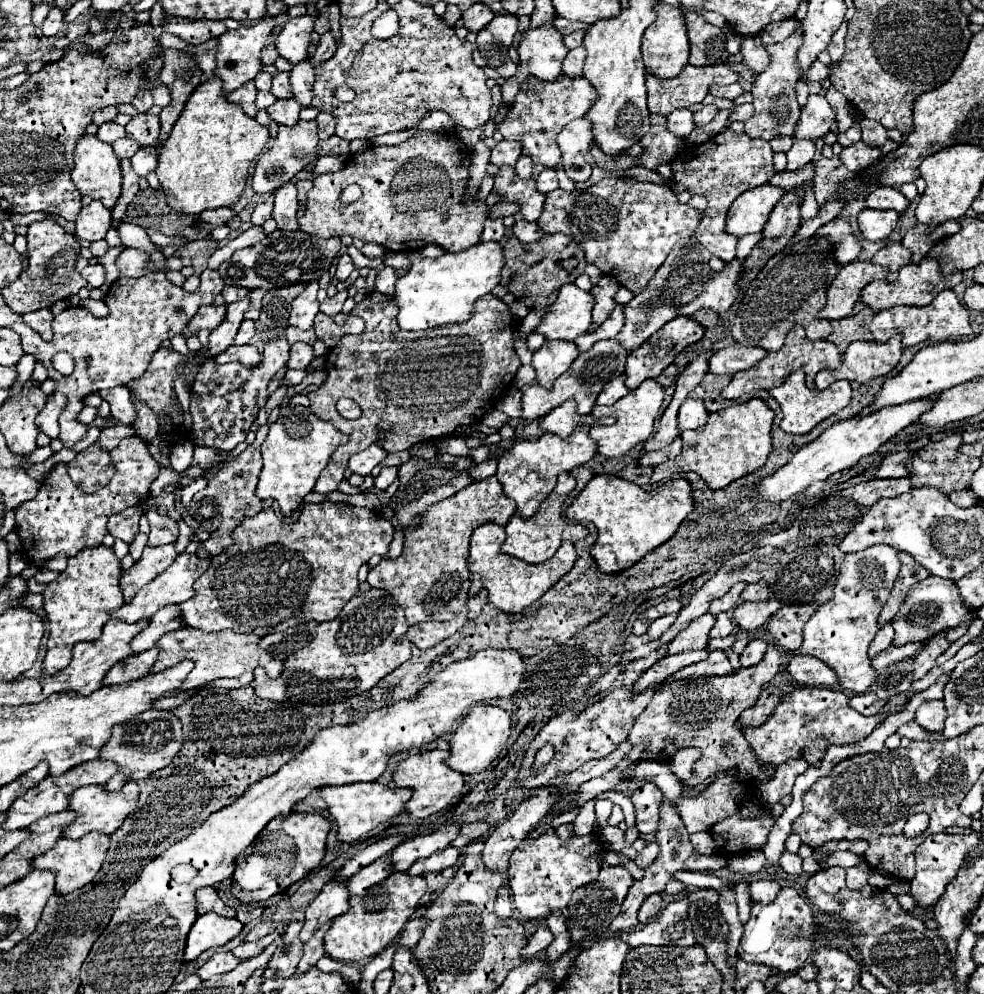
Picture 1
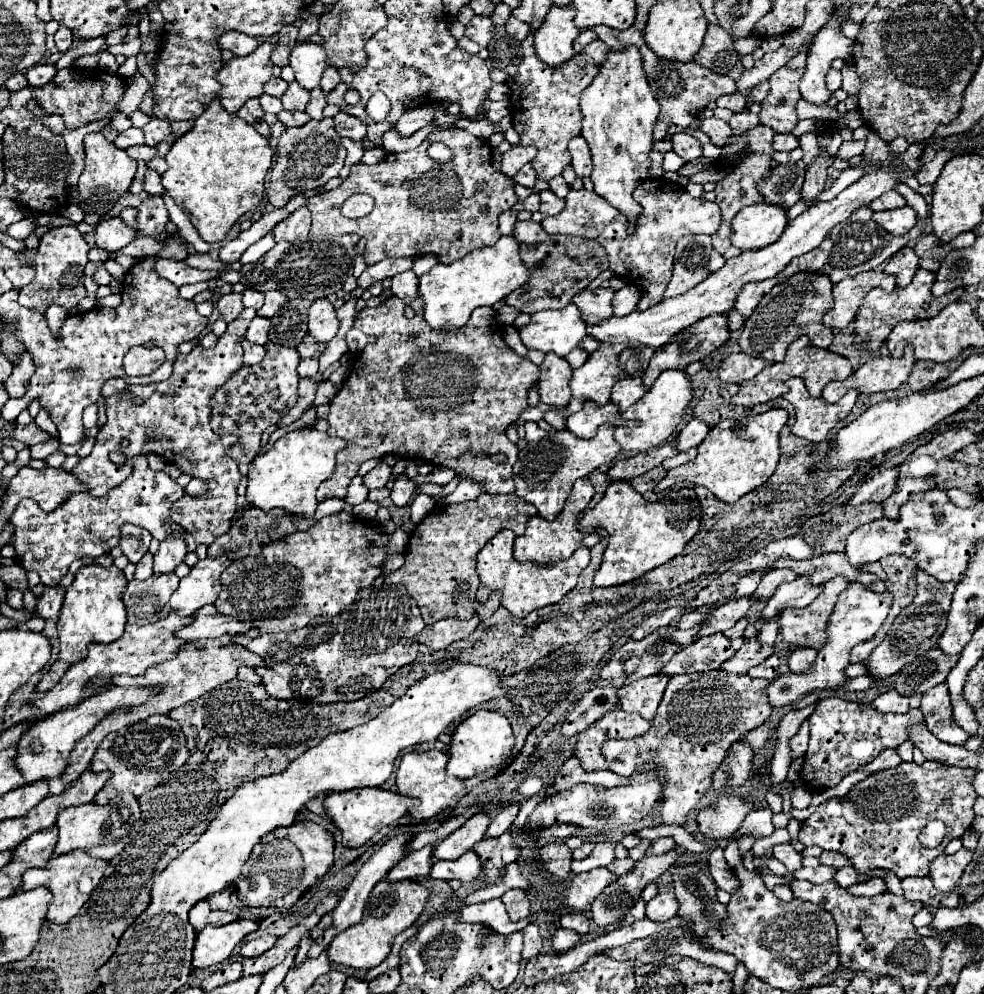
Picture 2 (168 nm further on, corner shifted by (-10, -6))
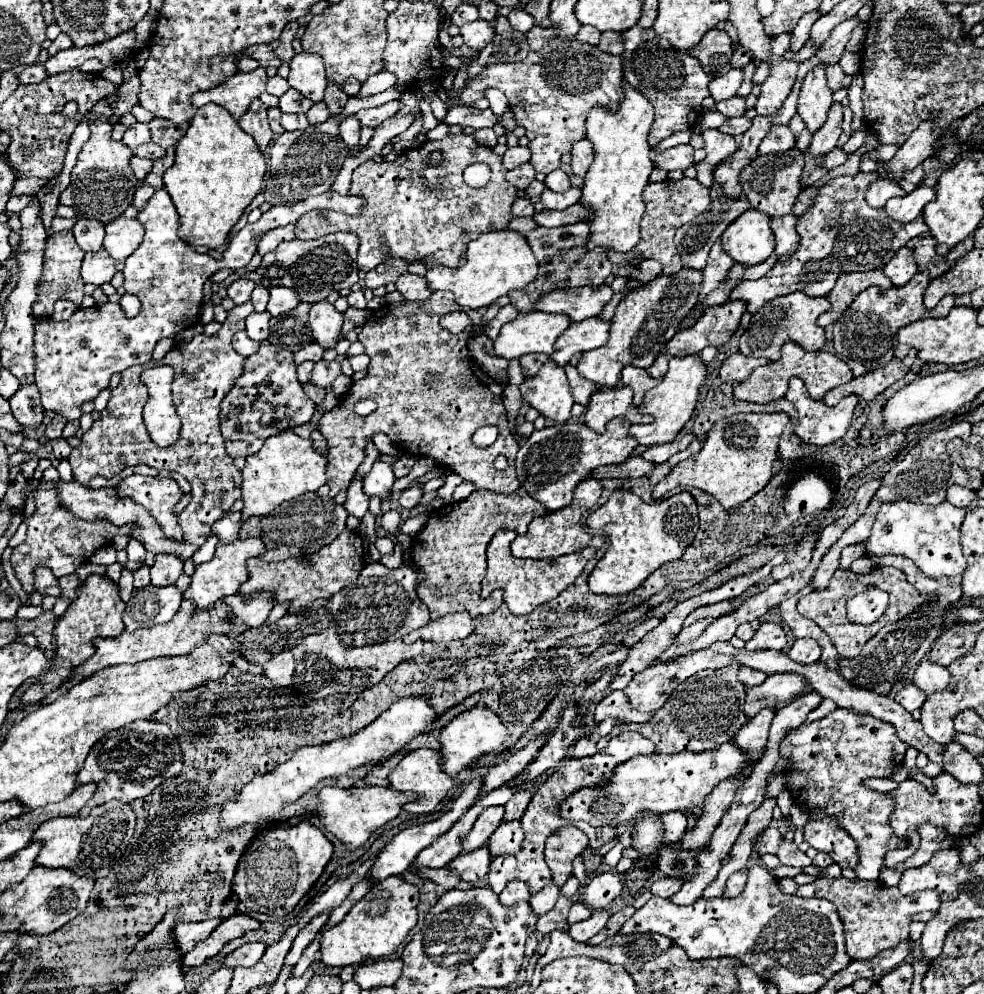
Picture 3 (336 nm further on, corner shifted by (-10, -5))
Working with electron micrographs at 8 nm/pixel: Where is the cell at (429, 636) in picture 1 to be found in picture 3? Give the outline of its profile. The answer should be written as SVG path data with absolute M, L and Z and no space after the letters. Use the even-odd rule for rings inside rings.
M454 612L440 616L438 620L430 620L424 628L420 628L420 638L428 642L450 642L450 640L464 640L476 626L476 618L468 612Z

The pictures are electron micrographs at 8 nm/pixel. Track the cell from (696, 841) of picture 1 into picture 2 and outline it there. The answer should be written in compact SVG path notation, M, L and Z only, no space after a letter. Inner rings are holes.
M716 847L716 849L708 855L708 867L710 867L712 879L716 881L716 885L718 885L720 889L724 889L726 893L736 893L736 889L740 887L740 881L736 879L736 873L728 867L722 849Z

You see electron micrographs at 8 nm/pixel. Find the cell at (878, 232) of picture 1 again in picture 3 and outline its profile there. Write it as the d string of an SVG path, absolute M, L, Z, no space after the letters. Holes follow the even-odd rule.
M918 186L912 194L906 194L904 198L892 198L892 200L888 200L886 206L884 206L884 210L886 210L888 218L906 224L906 222L916 220L922 214L924 206L928 202L932 202L934 198L936 198L936 192L932 188Z

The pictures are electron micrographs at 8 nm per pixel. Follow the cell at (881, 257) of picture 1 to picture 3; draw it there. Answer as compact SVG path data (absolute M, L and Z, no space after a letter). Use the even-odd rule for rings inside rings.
M906 246L900 248L894 254L894 258L884 266L884 274L892 280L894 286L904 286L916 272L918 272L918 268L912 258L912 250Z

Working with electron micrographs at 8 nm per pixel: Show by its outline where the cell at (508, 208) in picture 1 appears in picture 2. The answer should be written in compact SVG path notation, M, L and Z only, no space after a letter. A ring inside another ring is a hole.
M532 193L532 195L525 200L518 201L512 210L517 212L525 210L534 213L535 211L538 211L538 207L540 207L540 197L538 197L538 193Z

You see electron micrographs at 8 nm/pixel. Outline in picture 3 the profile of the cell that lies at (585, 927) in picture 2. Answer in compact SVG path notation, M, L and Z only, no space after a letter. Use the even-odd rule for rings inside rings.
M576 902L576 904L570 908L570 912L568 912L568 924L584 922L584 920L588 920L590 914L592 914L592 912L590 912L582 902Z

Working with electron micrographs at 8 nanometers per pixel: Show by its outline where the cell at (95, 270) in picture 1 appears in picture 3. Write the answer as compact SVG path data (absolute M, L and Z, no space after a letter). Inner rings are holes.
M100 250L96 254L86 254L82 262L82 280L86 284L102 286L104 282L110 282L114 276L114 260L108 256L106 250Z

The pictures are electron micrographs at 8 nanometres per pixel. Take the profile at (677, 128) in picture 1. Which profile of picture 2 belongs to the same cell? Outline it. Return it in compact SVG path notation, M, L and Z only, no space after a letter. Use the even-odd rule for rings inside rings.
M676 133L672 137L672 151L684 161L694 161L702 157L702 145L690 133Z

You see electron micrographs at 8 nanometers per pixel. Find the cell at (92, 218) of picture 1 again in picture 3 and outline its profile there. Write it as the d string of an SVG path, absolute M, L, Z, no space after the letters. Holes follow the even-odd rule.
M116 218L106 224L104 248L114 260L126 260L142 242L144 228L136 218Z

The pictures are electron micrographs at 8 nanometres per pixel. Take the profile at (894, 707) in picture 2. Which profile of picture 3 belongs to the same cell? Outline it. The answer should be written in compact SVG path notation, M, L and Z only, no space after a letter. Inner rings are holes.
M906 684L904 688L900 688L900 690L896 692L894 700L896 700L898 704L902 704L908 712L914 712L916 708L922 708L926 696L924 696L924 692L922 692L920 688L916 688L914 684Z

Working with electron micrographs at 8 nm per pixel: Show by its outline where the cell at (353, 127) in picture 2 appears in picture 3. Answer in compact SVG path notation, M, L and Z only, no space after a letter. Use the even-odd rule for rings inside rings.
M392 100L388 104L382 104L382 106L376 106L376 108L368 108L368 110L360 110L356 114L360 126L370 126L370 128L376 128L380 126L386 118L394 116L396 110L400 108L400 100Z

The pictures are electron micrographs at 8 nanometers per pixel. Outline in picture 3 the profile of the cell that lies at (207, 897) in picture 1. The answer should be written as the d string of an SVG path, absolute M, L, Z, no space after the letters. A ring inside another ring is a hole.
M212 918L212 920L202 920L202 922L180 922L176 924L174 938L178 942L180 954L186 954L188 950L194 948L196 942L208 938L216 926L222 922L222 918Z

